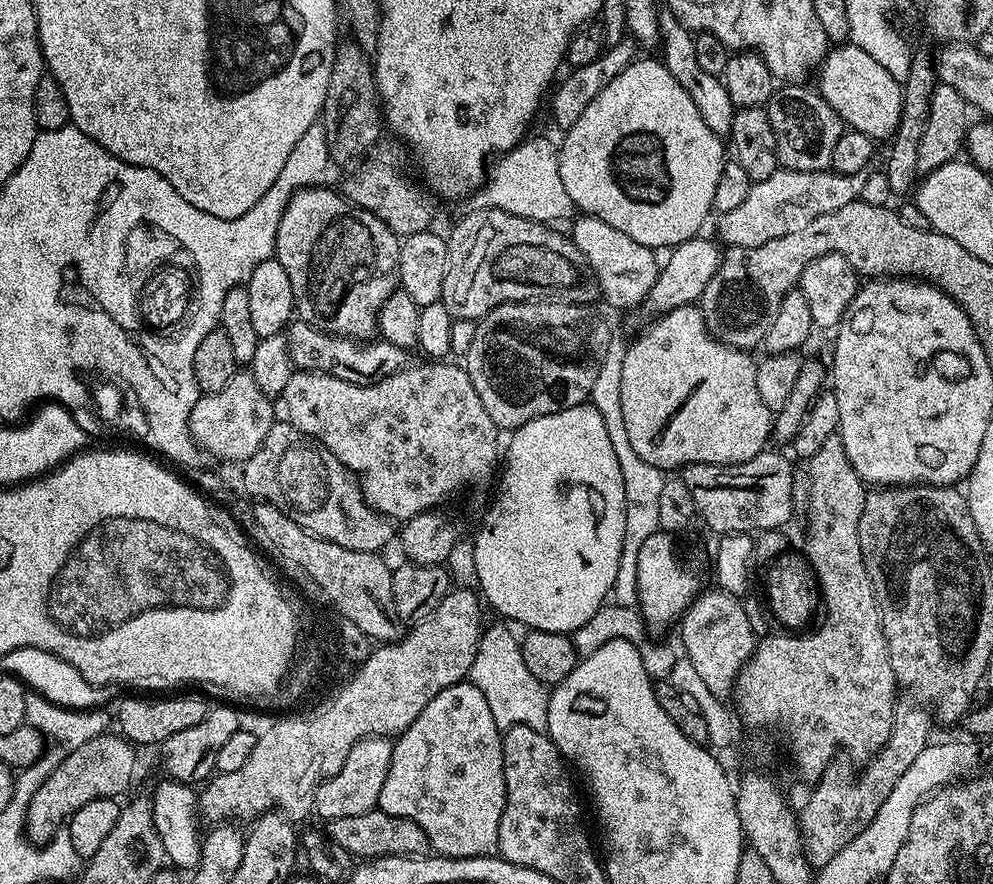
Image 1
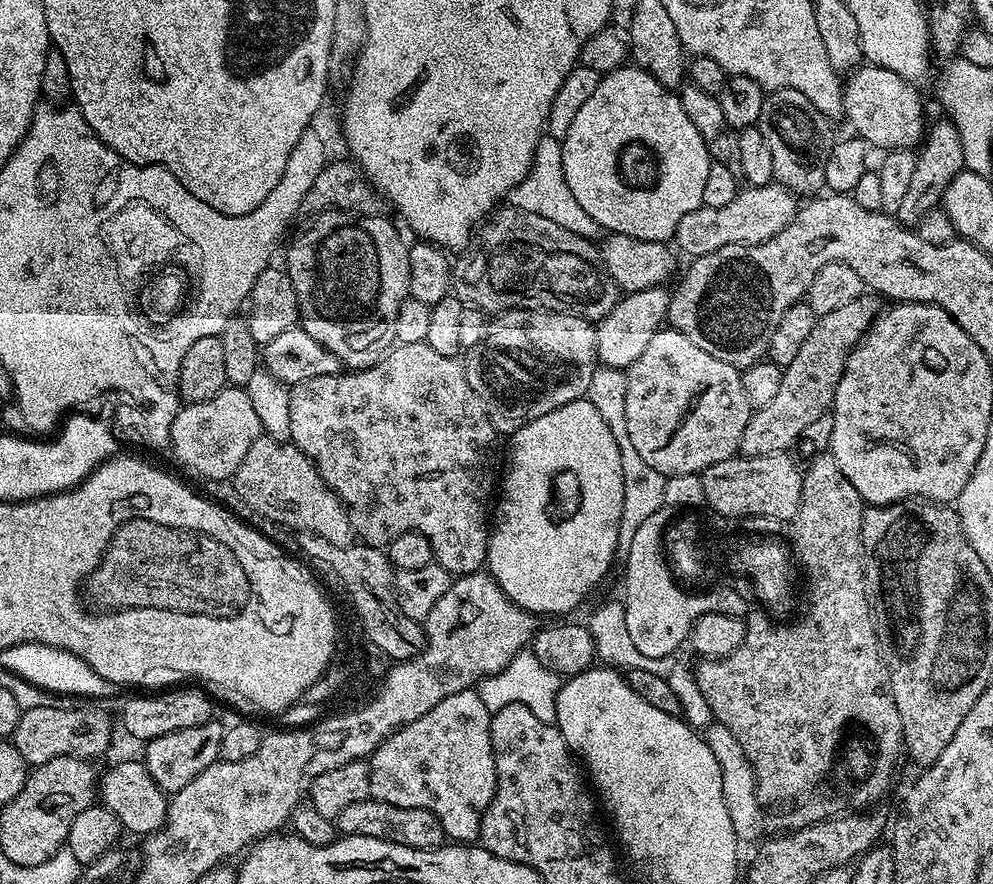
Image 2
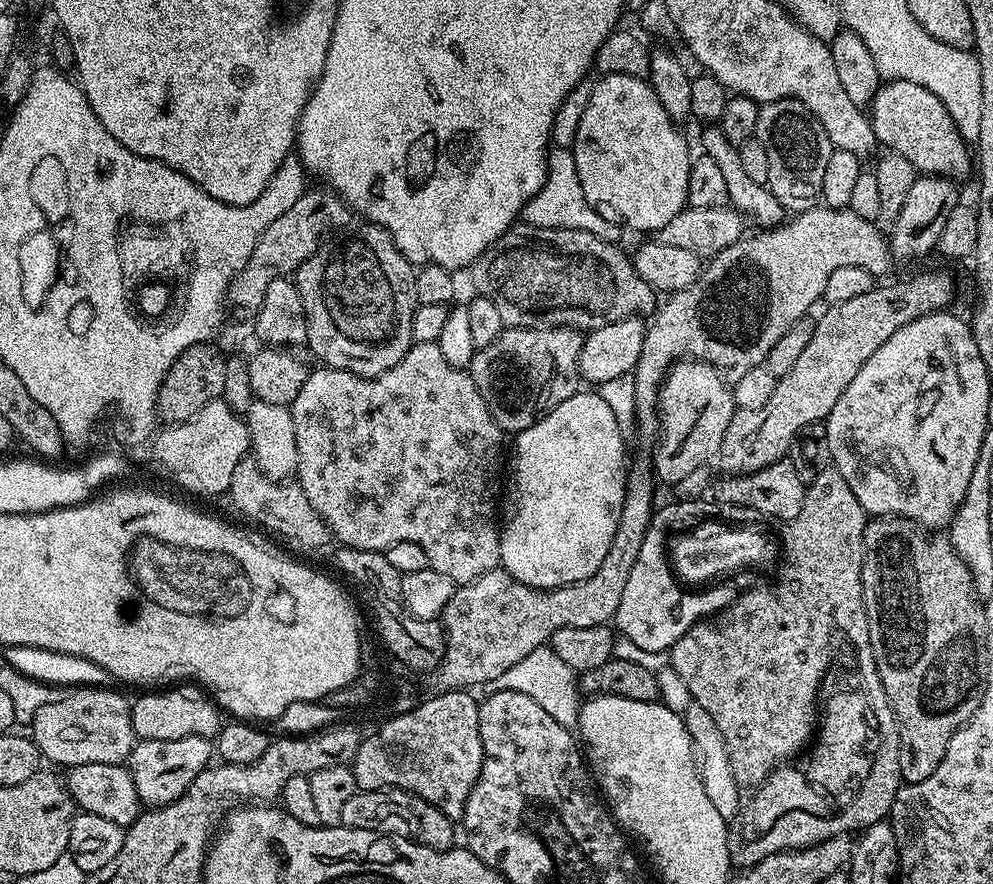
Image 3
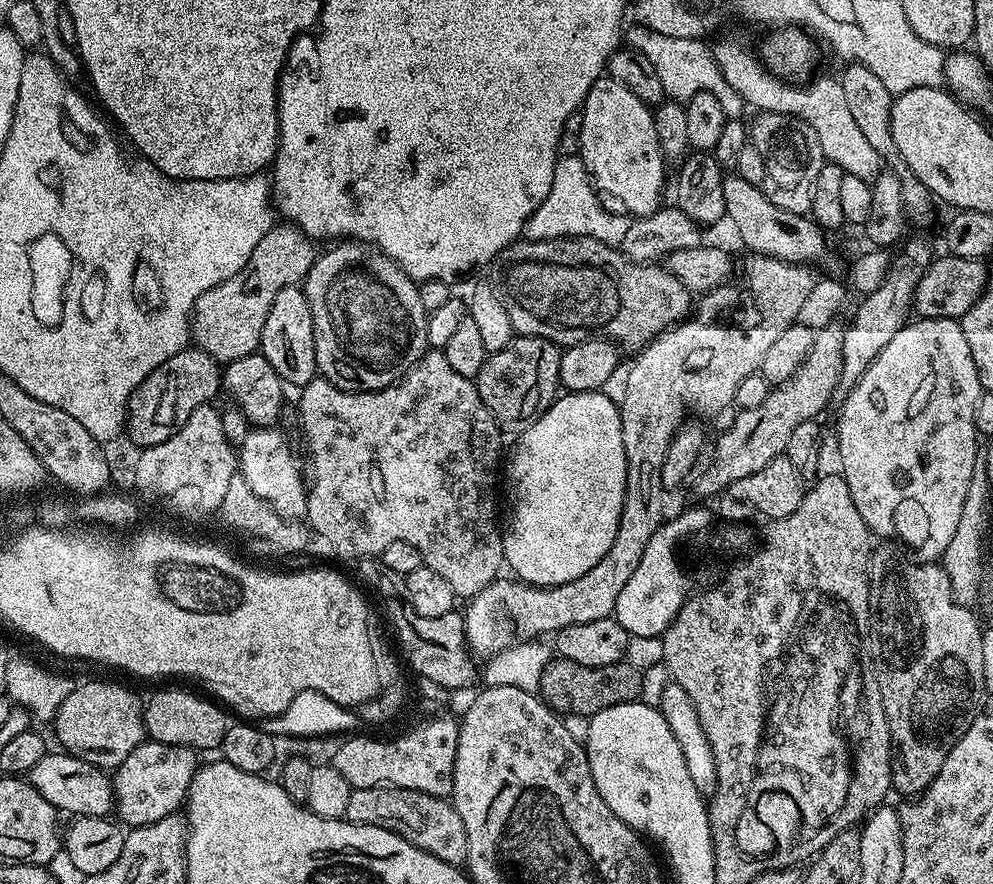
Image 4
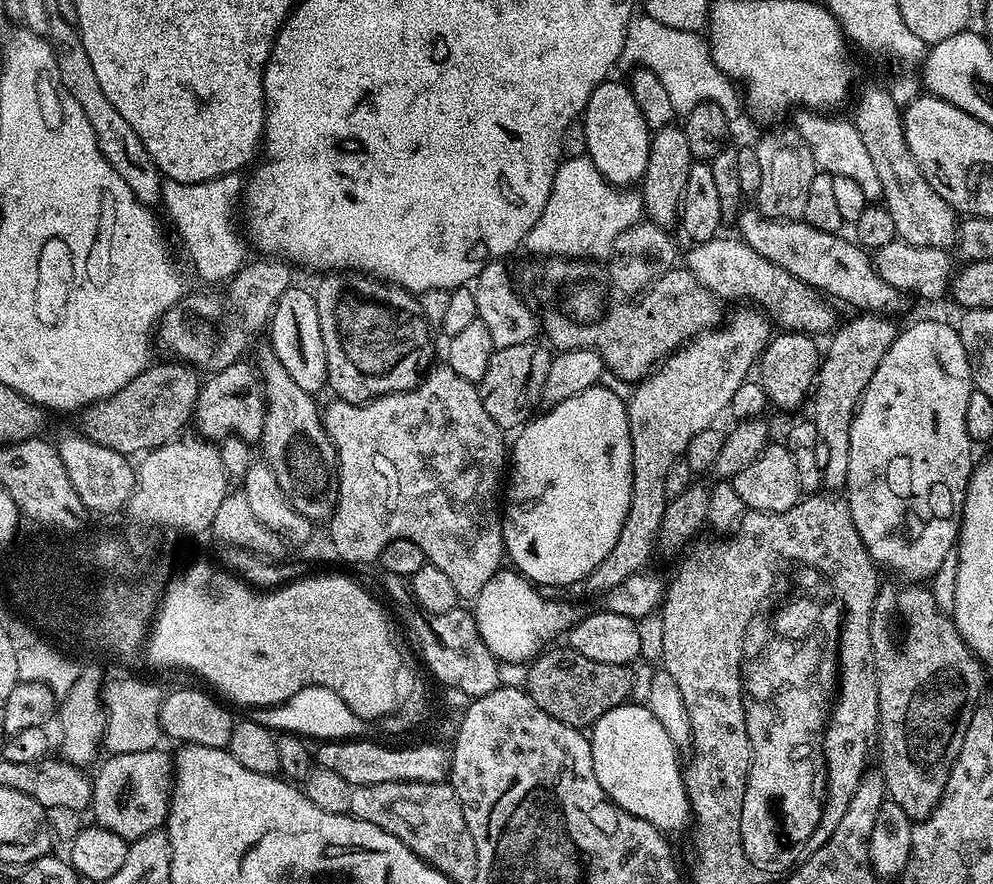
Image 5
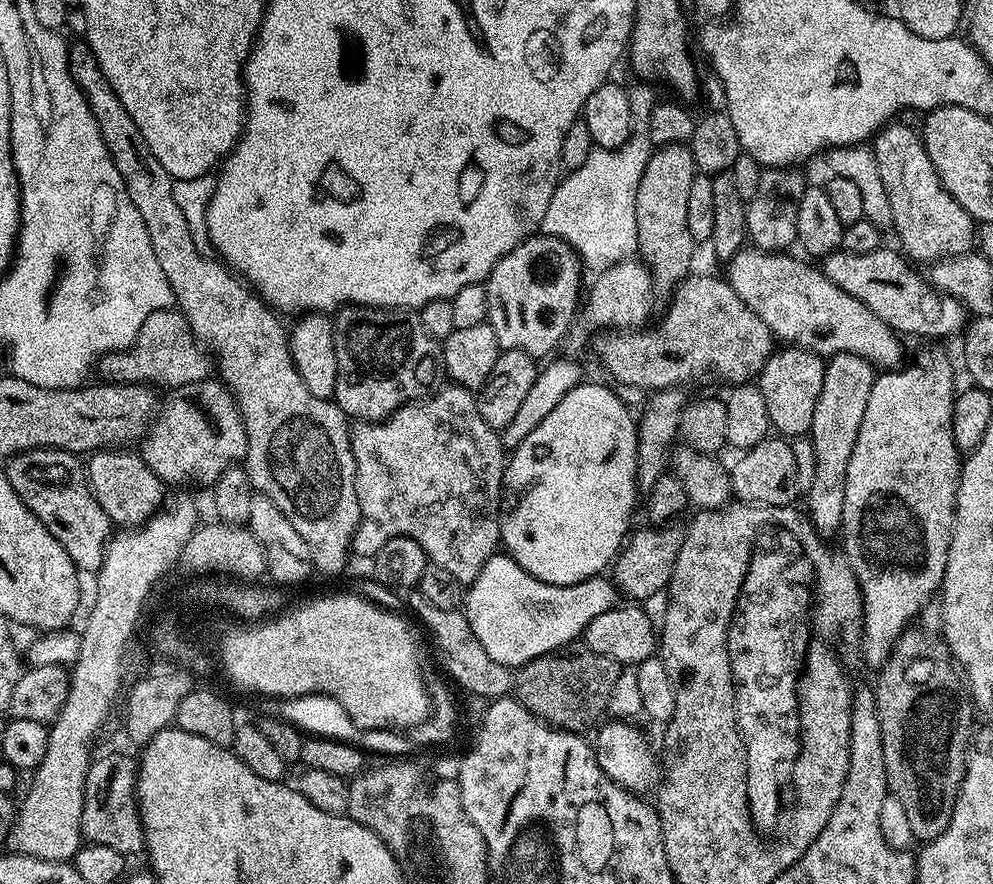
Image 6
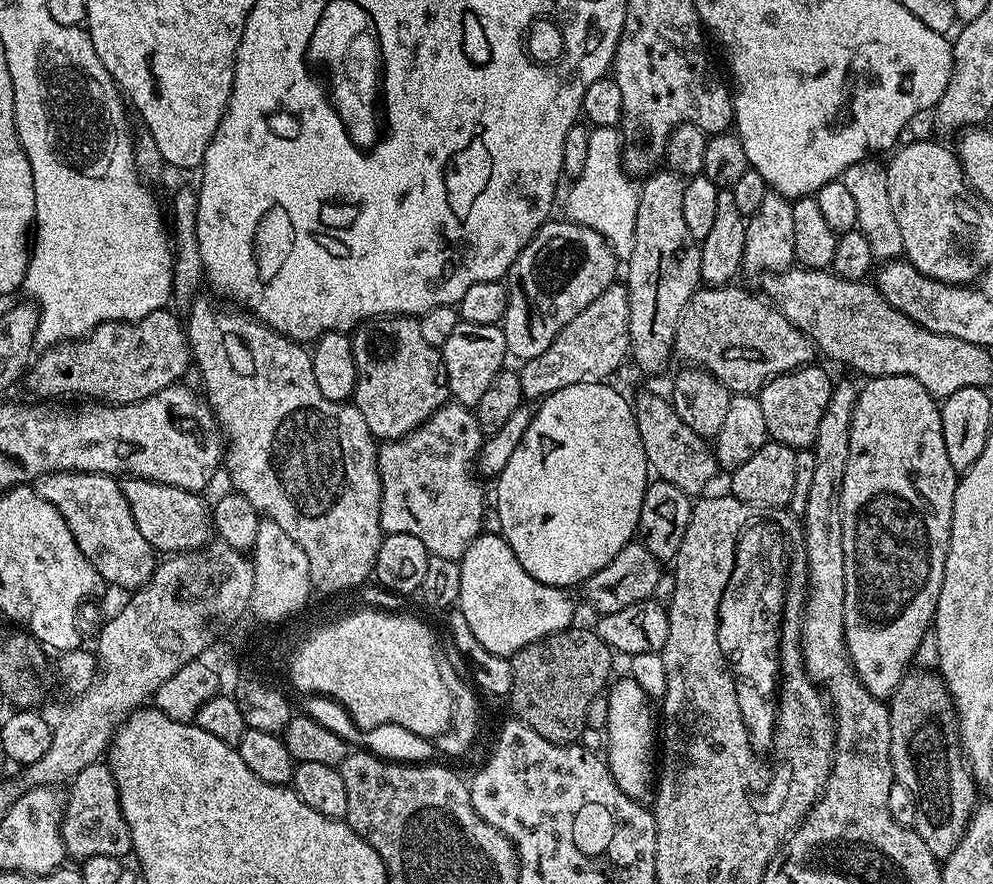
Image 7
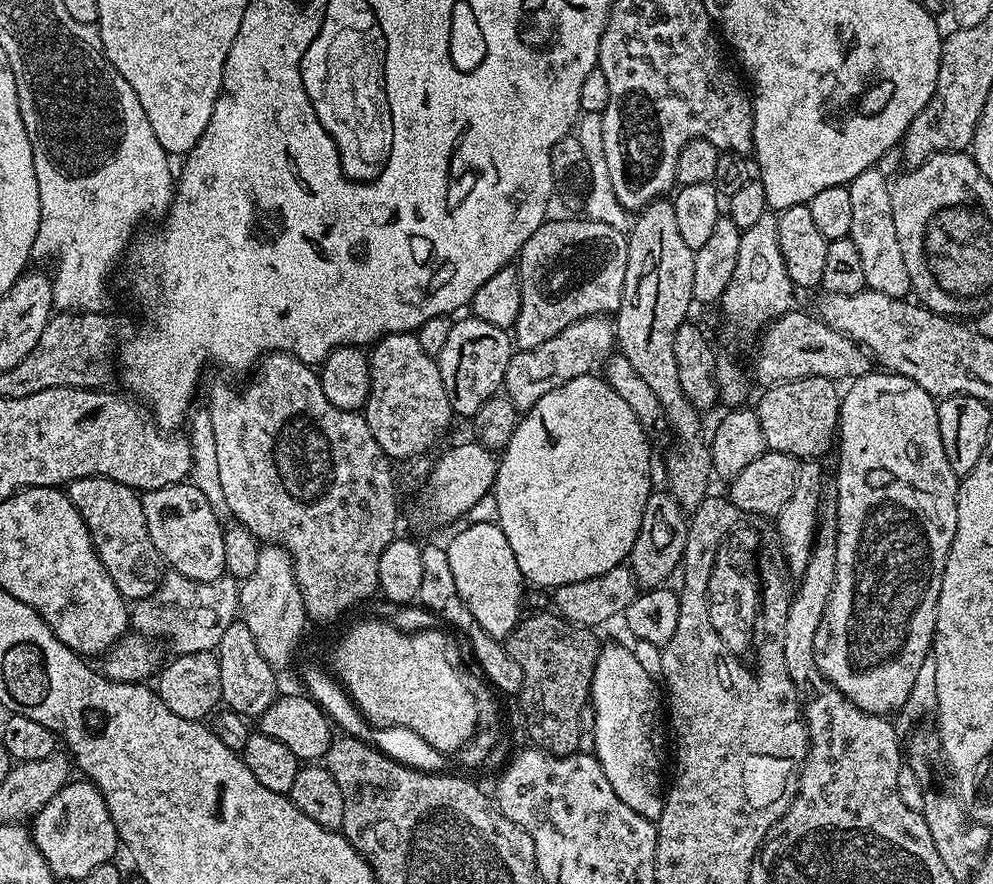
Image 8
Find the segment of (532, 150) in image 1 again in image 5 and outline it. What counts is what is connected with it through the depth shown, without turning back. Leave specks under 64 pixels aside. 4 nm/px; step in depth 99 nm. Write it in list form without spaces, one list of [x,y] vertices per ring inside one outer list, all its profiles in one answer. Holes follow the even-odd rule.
[[[587,154],[570,156],[561,159],[554,174],[554,186],[550,186],[550,198],[546,198],[546,210],[542,210],[542,218],[530,226],[530,234],[526,234],[522,248],[523,251],[541,252],[539,255],[544,258],[562,256],[600,262],[611,257],[618,234],[641,223],[644,215],[639,191],[611,184]]]

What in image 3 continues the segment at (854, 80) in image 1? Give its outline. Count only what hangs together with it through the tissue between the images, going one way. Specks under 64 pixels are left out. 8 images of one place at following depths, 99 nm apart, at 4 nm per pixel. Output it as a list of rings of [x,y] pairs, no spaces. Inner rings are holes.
[[[890,80],[881,83],[870,105],[870,119],[877,141],[888,152],[897,152],[915,166],[917,173],[961,178],[973,171],[974,160],[962,134],[954,126],[946,106],[918,82]]]

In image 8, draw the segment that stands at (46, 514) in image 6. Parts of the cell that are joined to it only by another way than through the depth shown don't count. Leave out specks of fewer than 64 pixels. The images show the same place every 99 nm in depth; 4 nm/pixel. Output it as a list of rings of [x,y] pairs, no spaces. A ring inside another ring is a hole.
[[[91,476],[73,480],[67,485],[66,495],[78,514],[82,514],[94,550],[124,599],[135,602],[154,594],[164,578],[166,565],[150,538],[146,514],[142,514],[142,502],[136,489],[122,486],[122,482],[114,482],[105,476]]]

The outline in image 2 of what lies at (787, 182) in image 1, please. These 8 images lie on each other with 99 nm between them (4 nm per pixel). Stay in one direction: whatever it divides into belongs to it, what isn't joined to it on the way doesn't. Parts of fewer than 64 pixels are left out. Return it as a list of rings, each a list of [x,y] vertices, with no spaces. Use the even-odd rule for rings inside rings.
[[[773,182],[761,188],[744,186],[737,191],[734,202],[729,202],[726,206],[701,206],[686,214],[686,218],[678,222],[674,240],[675,243],[680,243],[681,250],[688,258],[705,256],[714,250],[722,250],[722,246],[761,244],[774,238],[774,234],[778,234],[790,221],[795,220],[797,211],[796,193],[789,188],[783,188],[781,184]]]

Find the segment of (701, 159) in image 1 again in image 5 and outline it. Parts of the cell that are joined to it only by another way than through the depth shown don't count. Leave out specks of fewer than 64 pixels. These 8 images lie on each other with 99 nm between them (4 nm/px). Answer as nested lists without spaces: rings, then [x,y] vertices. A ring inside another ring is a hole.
[[[609,78],[590,94],[582,113],[586,130],[587,155],[598,166],[598,170],[617,186],[636,186],[643,181],[644,171],[650,158],[652,132],[649,129],[638,102],[634,102],[631,87]]]

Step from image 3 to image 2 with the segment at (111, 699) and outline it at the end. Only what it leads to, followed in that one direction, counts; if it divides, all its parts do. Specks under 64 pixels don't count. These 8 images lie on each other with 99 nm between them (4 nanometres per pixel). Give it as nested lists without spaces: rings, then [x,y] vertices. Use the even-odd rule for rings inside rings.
[[[34,706],[21,711],[10,743],[29,766],[45,764],[50,758],[73,756],[95,761],[112,744],[112,720],[100,708],[59,708]]]

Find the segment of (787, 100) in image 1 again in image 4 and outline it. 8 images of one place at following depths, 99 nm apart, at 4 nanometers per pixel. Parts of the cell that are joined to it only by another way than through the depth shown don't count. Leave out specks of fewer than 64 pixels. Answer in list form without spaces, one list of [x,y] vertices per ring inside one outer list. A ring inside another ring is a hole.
[[[760,112],[757,117],[750,124],[750,143],[766,162],[766,178],[762,185],[764,193],[774,206],[782,206],[782,210],[811,213],[814,181],[818,179],[818,170],[822,170],[826,163],[814,126],[798,116],[781,112]]]

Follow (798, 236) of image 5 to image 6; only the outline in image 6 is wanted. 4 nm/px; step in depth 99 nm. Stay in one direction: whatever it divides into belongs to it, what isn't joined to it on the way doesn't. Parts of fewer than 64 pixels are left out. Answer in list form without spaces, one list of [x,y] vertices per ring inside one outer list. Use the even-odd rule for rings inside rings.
[[[881,246],[866,254],[837,250],[823,257],[822,271],[830,282],[834,282],[834,286],[846,290],[846,294],[858,298],[858,302],[874,310],[874,314],[898,334],[907,337],[963,333],[970,320],[970,313],[964,303],[932,287],[921,273],[919,276],[914,269],[908,268],[909,261],[893,248]]]

